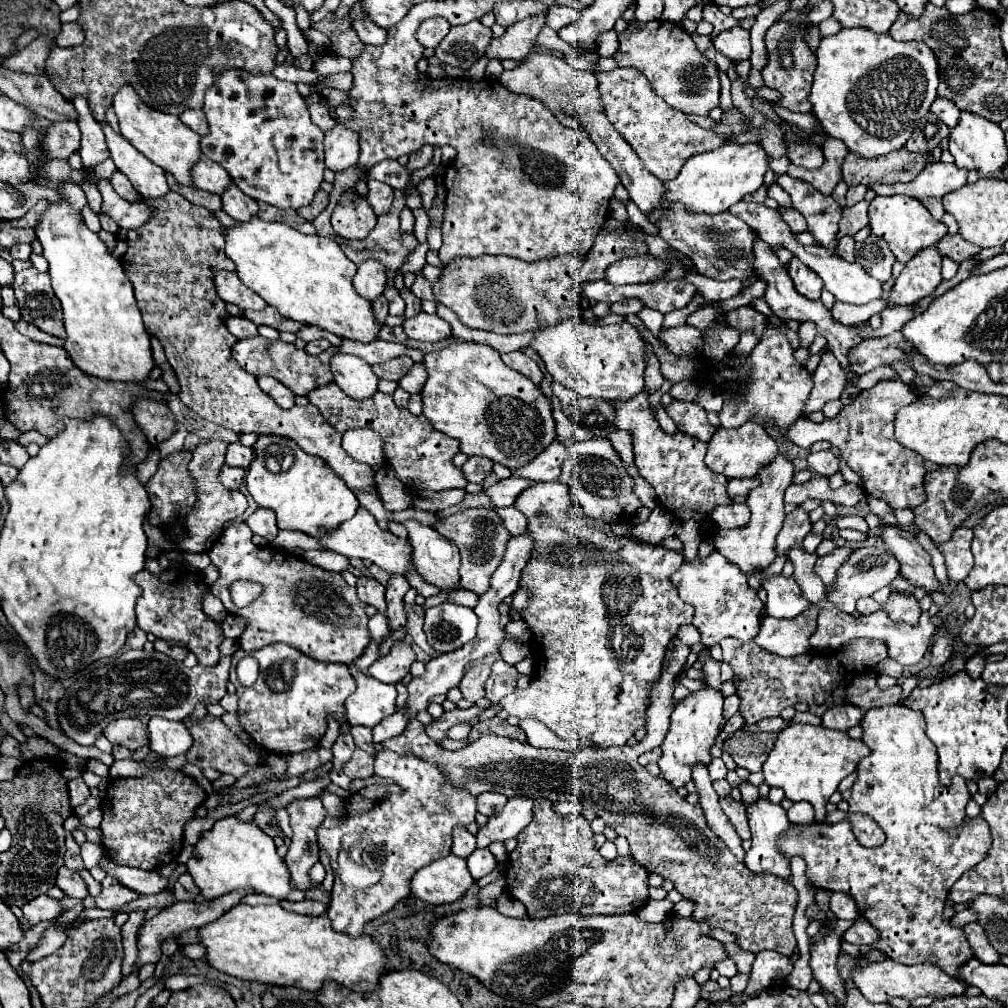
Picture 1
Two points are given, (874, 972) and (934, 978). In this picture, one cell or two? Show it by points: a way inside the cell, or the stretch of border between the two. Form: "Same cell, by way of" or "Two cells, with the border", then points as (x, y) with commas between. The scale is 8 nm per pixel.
Same cell, by way of (908, 985)

